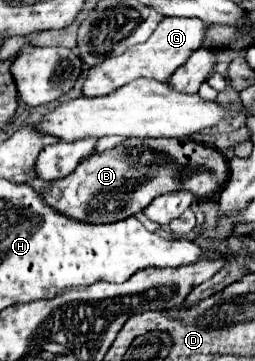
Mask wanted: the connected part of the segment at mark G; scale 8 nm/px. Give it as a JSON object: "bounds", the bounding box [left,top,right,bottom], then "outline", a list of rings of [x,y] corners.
{"bounds":[82,17,204,97],"outline":[[[166,17],[164,21],[158,23],[156,31],[146,43],[130,47],[124,55],[118,57],[108,57],[104,63],[92,67],[88,71],[88,77],[82,85],[82,93],[86,97],[98,97],[98,95],[108,95],[114,89],[140,79],[148,77],[154,81],[168,81],[170,75],[188,61],[188,57],[202,45],[204,39],[204,23],[200,19],[188,19],[188,17]]]}

